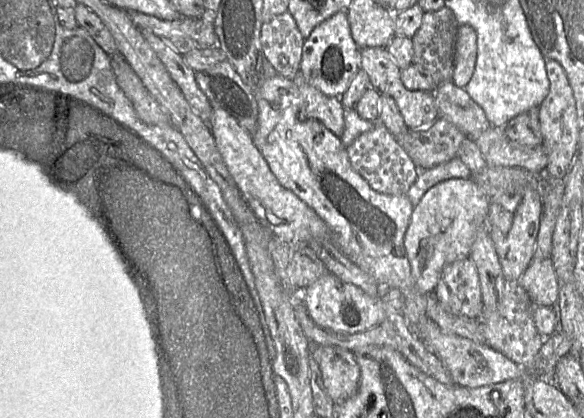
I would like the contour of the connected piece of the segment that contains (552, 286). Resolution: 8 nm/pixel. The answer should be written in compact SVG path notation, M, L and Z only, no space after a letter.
M550 258L532 261L517 282L535 306L555 306L559 284Z

